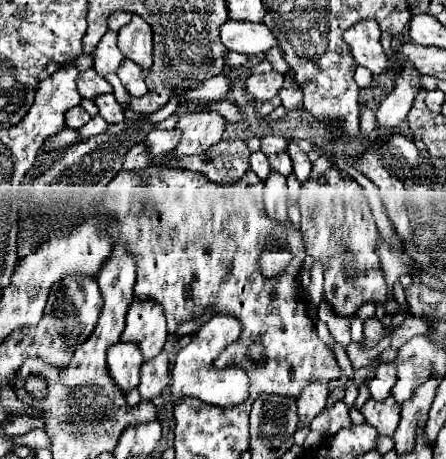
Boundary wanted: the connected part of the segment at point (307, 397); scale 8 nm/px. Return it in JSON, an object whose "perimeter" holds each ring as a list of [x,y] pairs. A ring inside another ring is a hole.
{"perimeter":[[[309,381],[297,399],[299,427],[313,421],[313,417],[325,409],[325,399],[329,395],[329,381]]]}

